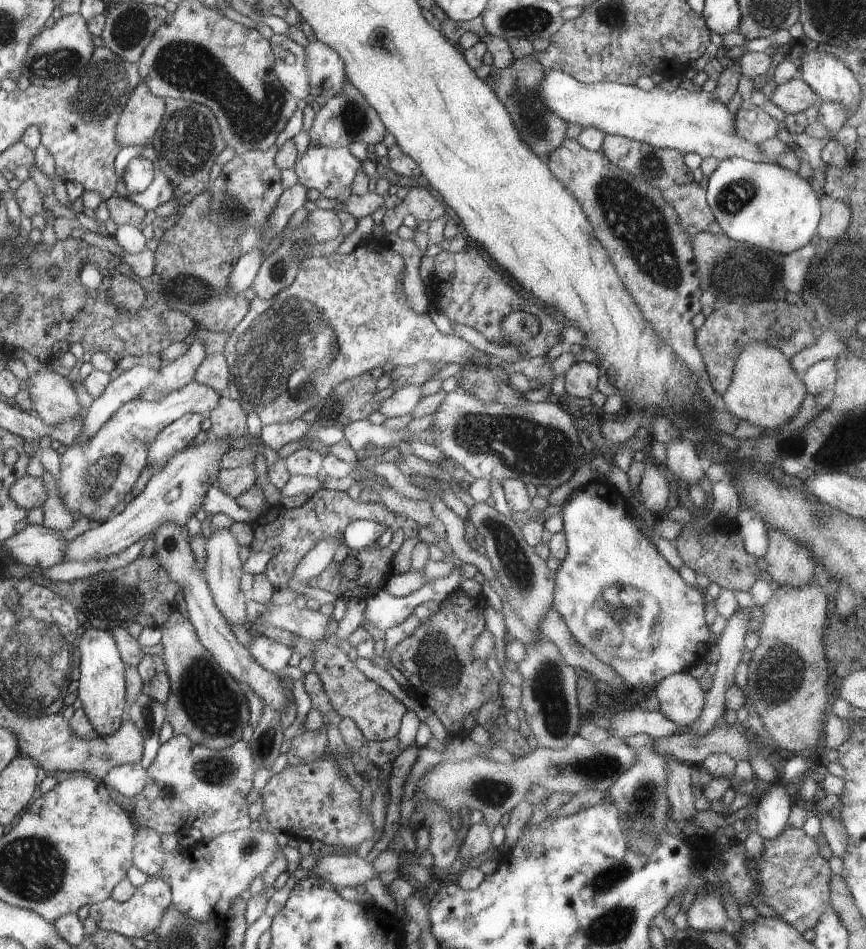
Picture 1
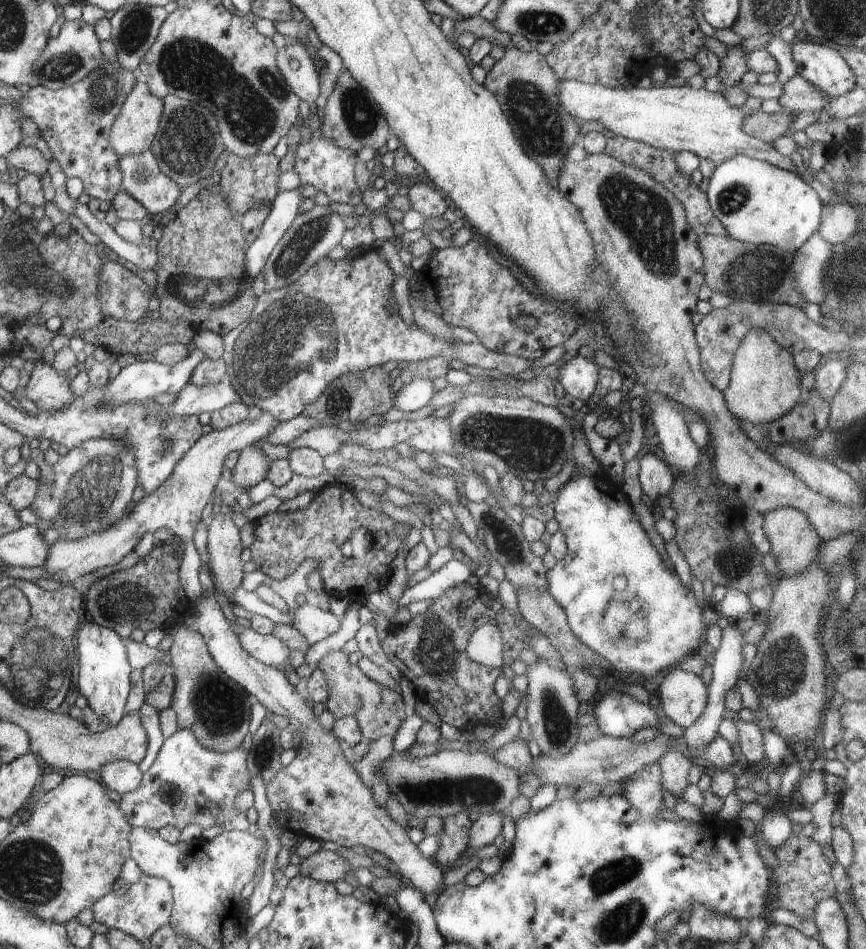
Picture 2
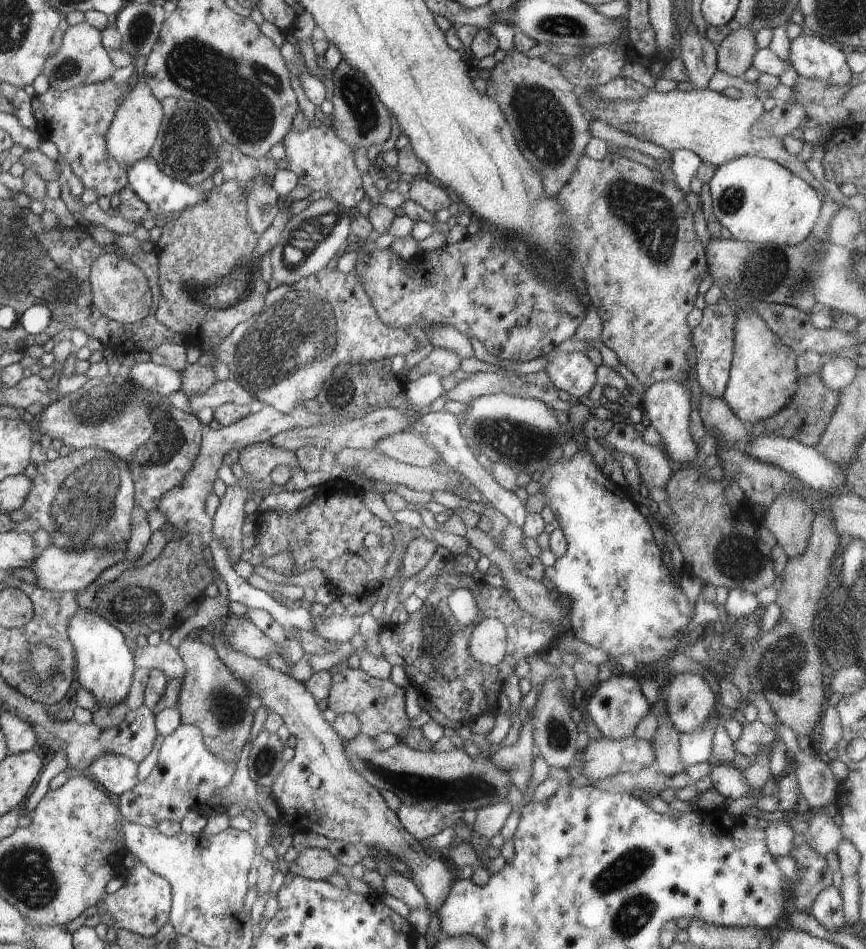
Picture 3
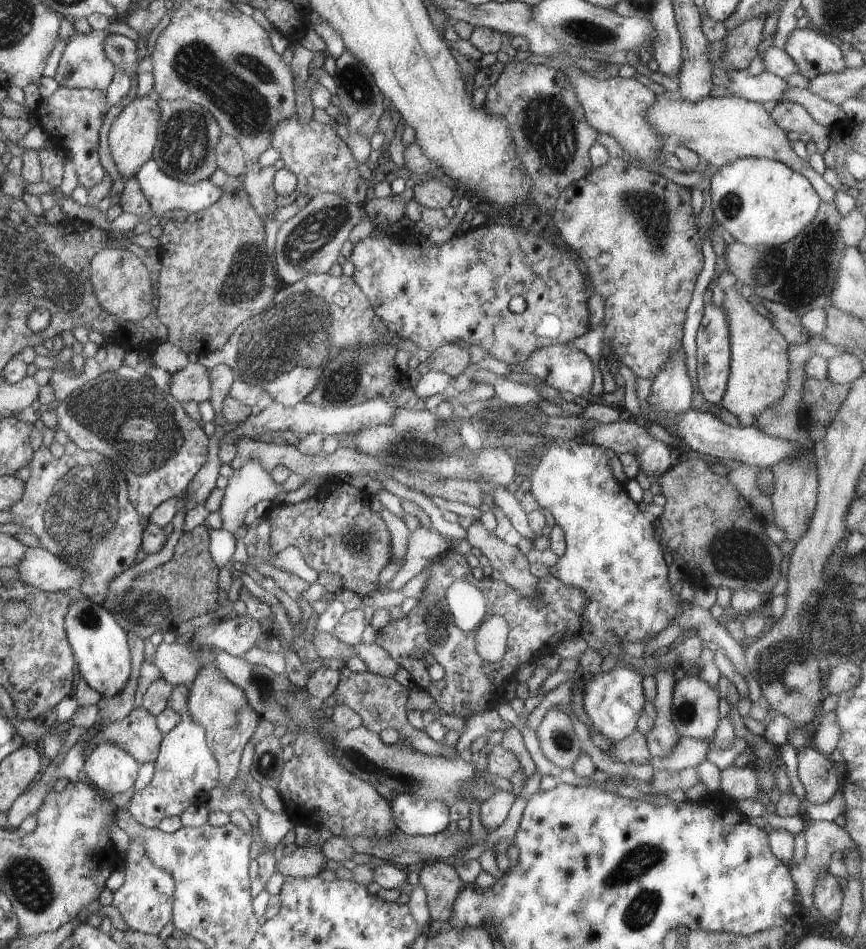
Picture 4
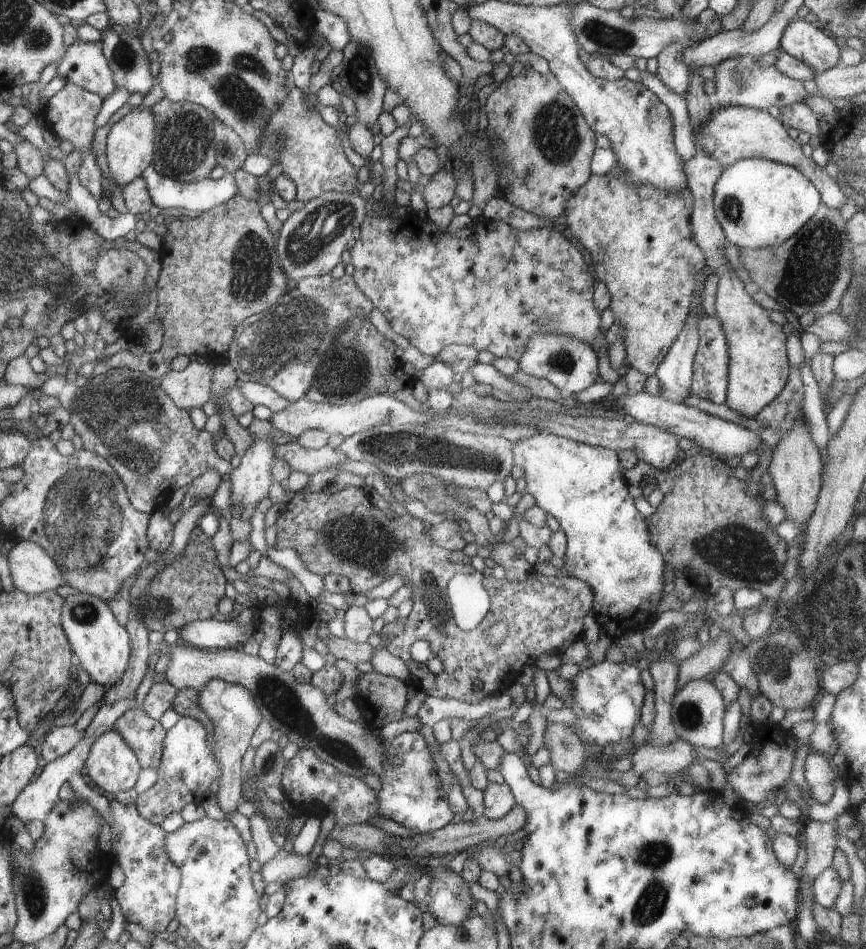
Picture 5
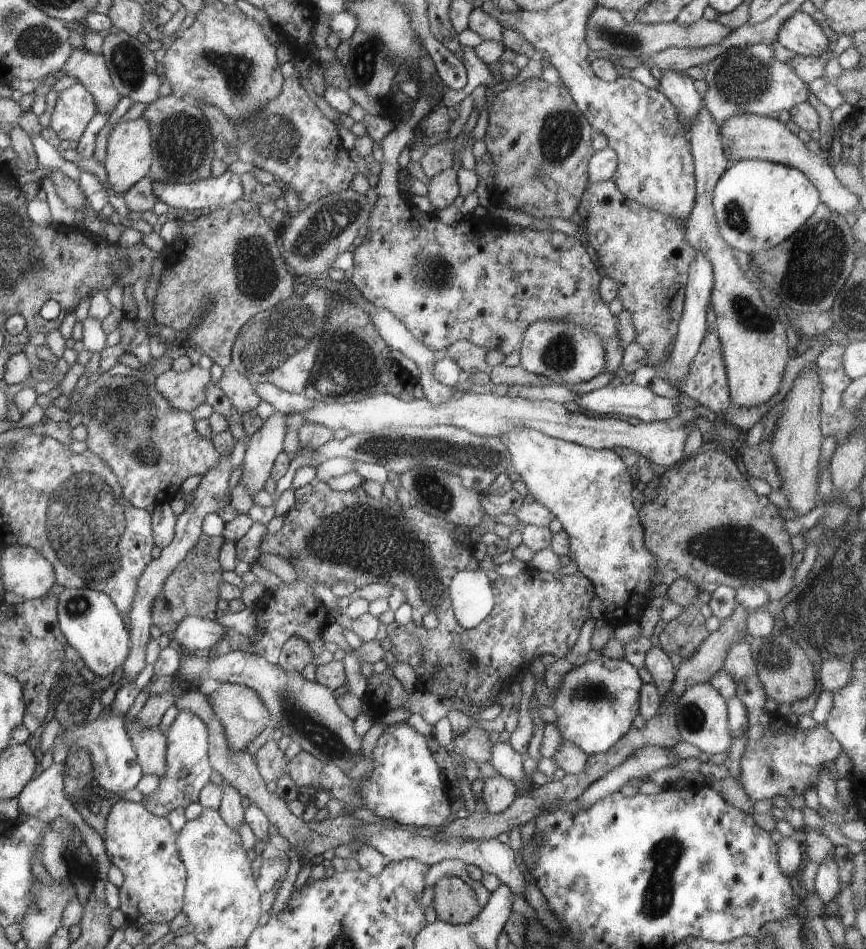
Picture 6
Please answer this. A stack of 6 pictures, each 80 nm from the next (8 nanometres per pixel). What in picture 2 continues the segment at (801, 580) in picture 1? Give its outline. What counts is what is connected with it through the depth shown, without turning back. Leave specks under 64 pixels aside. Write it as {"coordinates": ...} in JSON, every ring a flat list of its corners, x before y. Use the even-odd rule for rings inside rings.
{"coordinates":[[781,507,770,510,763,515,763,530,771,545,770,554,776,558,776,566,784,576,794,576,798,572,804,572,816,558,817,546,820,546,821,538,815,532,810,518,793,507]]}

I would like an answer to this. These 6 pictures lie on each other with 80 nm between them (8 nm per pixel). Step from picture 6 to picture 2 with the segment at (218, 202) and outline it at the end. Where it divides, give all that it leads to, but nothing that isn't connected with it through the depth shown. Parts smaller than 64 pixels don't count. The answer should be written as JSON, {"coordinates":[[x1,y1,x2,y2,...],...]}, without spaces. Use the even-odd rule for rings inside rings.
{"coordinates":[[151,150,119,158,123,172,122,190,134,196,150,214,168,212,182,188,161,171,160,161]]}

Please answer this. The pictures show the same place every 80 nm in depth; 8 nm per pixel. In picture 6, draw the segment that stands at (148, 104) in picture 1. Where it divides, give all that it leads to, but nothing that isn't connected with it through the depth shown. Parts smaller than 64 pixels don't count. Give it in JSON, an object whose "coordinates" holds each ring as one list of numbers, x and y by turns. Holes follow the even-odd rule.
{"coordinates":[[138,118,138,120,128,122,120,120,110,132,110,136,108,136,106,153,104,167,107,172,109,188,115,194,123,196,134,184,145,179,152,170,153,146,152,130,150,129,149,122,144,120,144,118]]}

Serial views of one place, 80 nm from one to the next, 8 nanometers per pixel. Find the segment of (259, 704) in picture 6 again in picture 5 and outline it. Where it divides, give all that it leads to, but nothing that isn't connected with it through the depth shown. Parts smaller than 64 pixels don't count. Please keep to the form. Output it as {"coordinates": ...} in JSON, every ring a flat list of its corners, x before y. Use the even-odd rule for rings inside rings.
{"coordinates":[[210,680,198,696,198,706,204,710,210,720,214,720,214,750,213,756,219,763,221,771,219,781,215,783,216,797,218,805,226,816,226,821,234,812,238,812,238,805,243,801,242,798,242,778,240,777,240,762,250,745,250,738,254,730,260,726,260,720,263,720,259,704,254,700,254,696,249,689,241,685,226,683,225,681]]}

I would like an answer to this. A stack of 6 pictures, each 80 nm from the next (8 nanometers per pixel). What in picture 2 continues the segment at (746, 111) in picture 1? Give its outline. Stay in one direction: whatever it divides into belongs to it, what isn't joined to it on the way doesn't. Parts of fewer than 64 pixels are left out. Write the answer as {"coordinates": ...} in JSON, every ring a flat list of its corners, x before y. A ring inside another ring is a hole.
{"coordinates":[[785,109,775,114,768,114,763,111,754,112,744,120,742,130,747,136,772,143,778,137,790,133,790,122,794,120,796,115]]}

